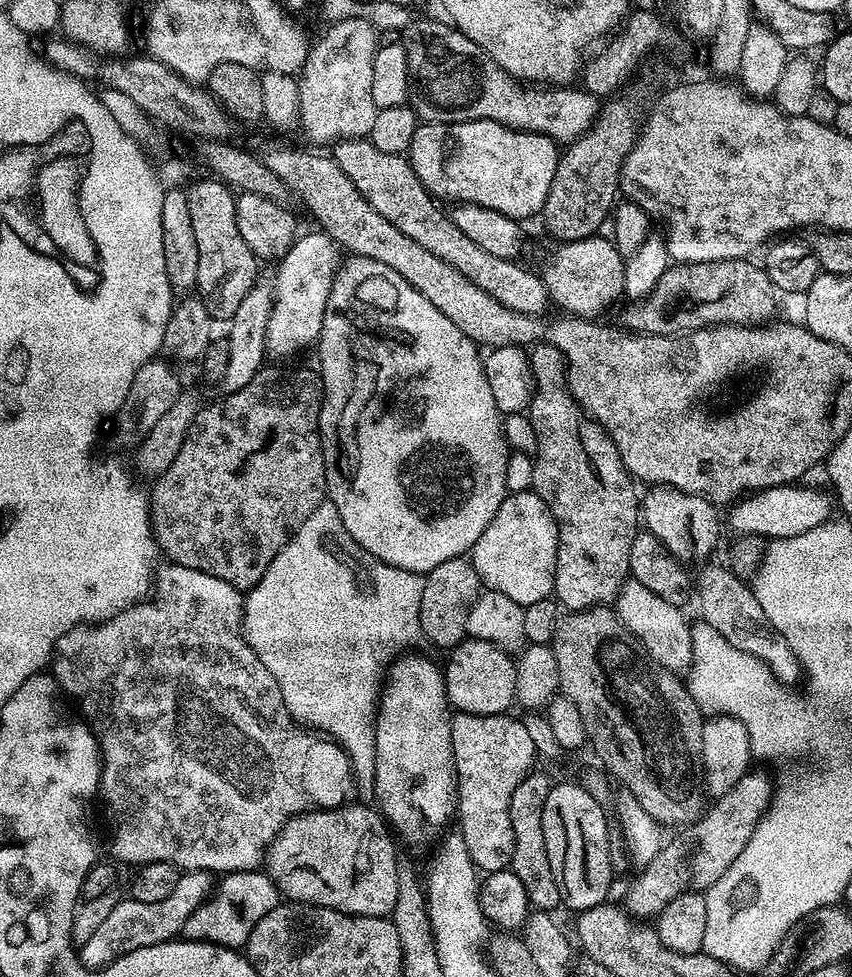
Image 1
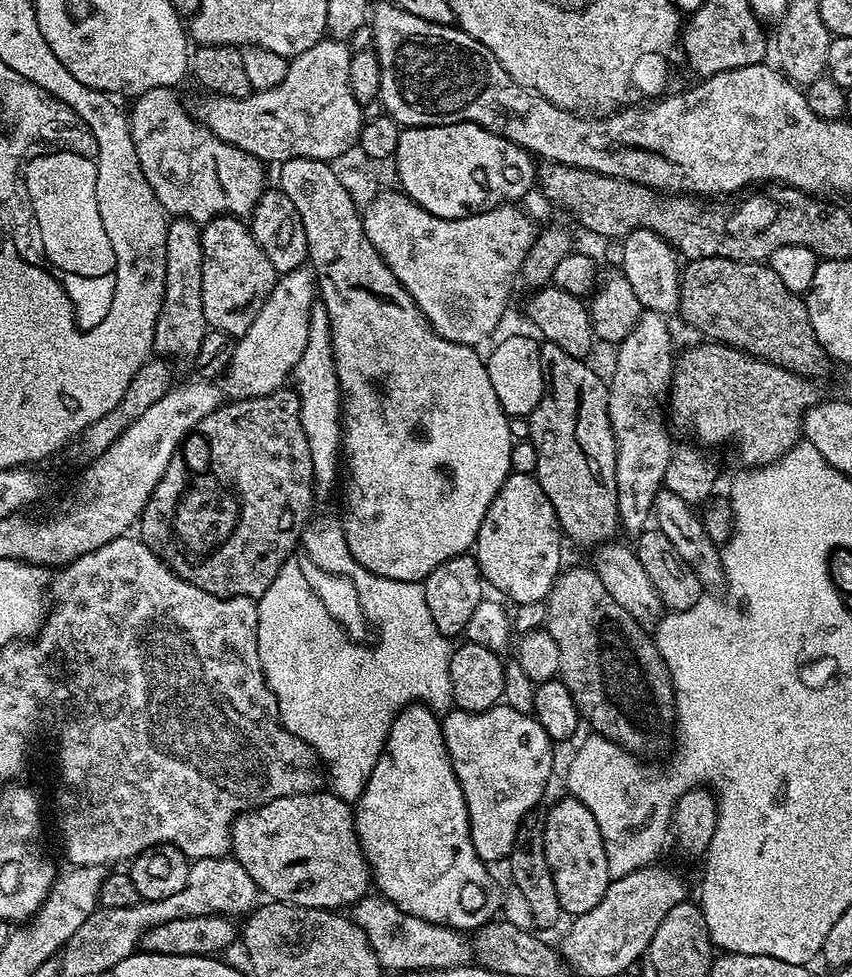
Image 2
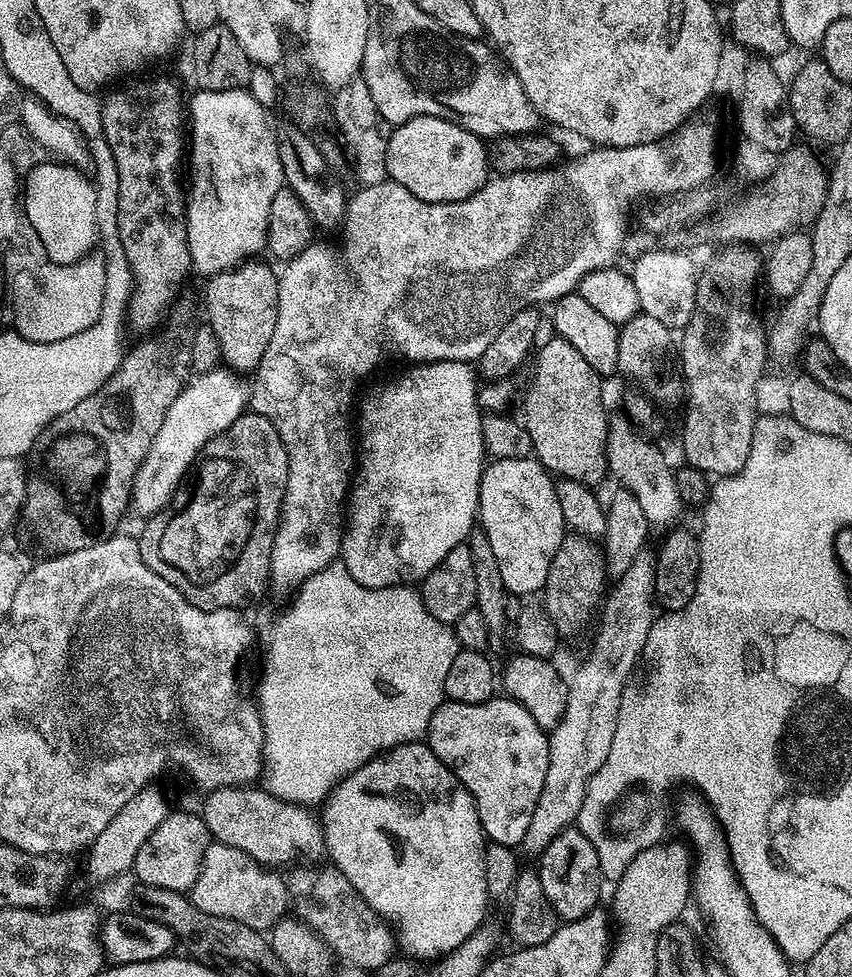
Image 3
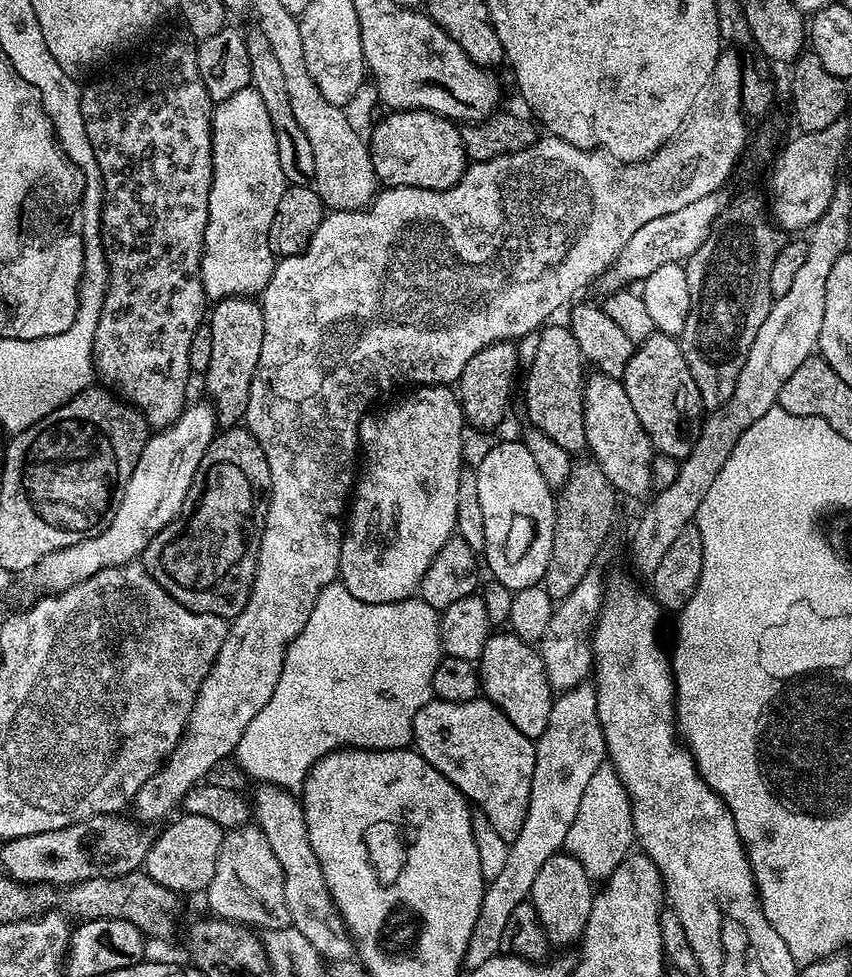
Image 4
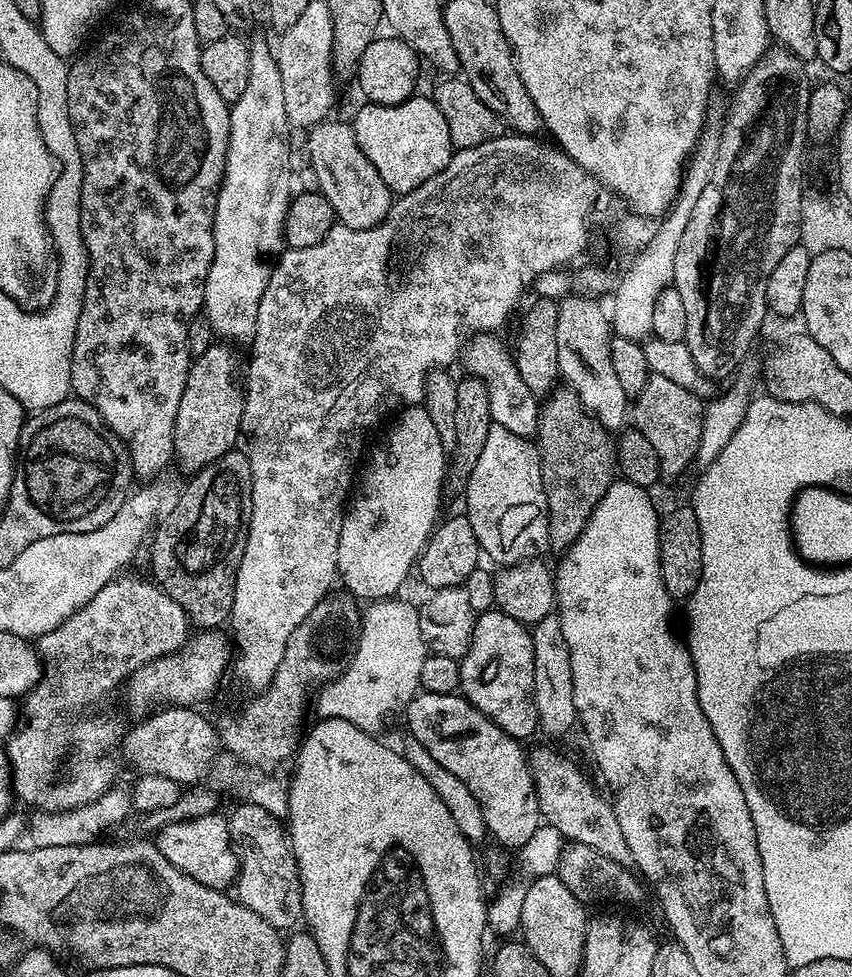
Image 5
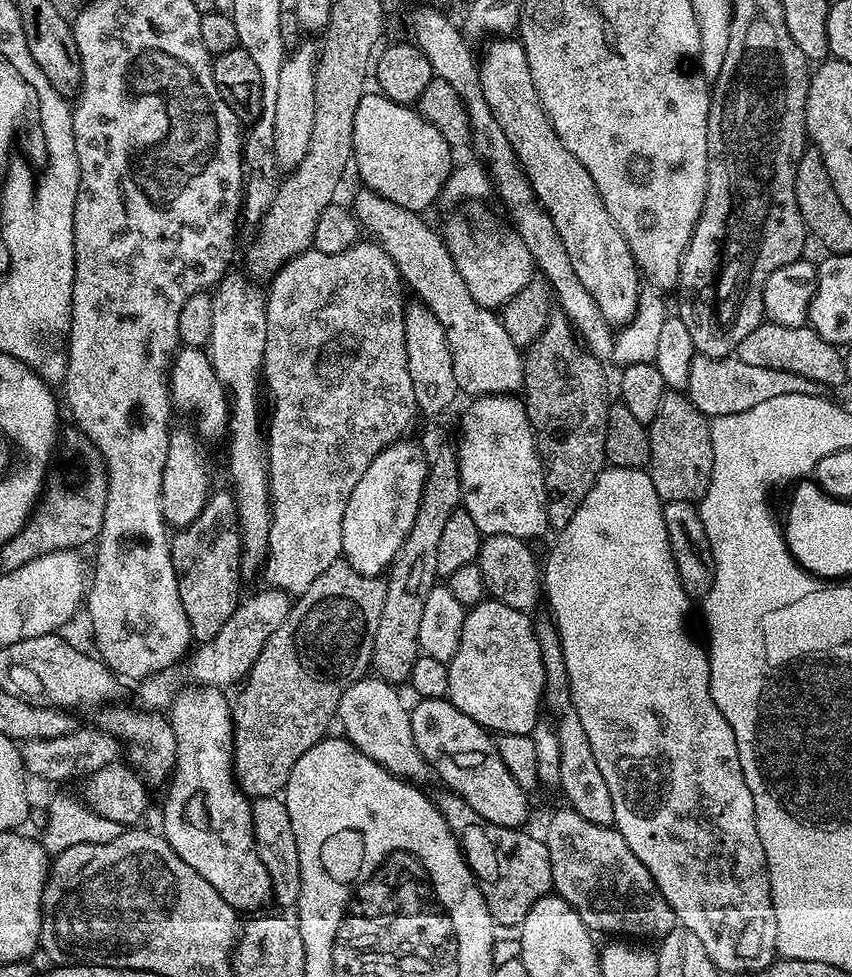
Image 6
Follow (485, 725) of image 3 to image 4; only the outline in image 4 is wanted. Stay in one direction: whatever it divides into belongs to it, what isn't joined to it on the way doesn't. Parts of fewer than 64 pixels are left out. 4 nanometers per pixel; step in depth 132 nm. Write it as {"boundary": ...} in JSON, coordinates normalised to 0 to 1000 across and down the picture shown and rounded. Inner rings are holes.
{"boundary":[[[572,714],[547,719],[508,715],[486,735],[487,769],[509,784],[570,837],[594,861],[608,858],[622,825],[629,764]]]}

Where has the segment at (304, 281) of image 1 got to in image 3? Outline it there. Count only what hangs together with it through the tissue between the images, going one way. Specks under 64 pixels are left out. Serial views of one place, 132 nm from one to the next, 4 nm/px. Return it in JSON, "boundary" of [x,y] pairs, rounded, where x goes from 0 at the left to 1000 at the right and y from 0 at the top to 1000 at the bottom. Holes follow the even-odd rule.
{"boundary":[[[259,375],[227,384],[217,393],[195,422],[195,432],[190,432],[190,440],[185,440],[173,469],[160,480],[154,515],[165,524],[165,529],[180,528],[192,520],[231,474],[235,462],[286,425],[293,414],[293,393],[282,385],[285,384],[281,380]]]}

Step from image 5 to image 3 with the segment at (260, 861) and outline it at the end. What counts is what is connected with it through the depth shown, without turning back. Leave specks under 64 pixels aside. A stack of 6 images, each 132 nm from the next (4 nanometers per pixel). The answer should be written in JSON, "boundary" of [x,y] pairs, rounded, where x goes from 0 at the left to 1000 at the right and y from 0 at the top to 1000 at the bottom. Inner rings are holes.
{"boundary":[[[252,862],[245,863],[237,878],[232,899],[223,910],[223,920],[229,929],[242,936],[270,940],[302,952],[318,951],[340,929],[338,906],[332,896],[329,898],[323,892],[299,884],[293,877],[284,874],[284,870],[275,870],[275,866]]]}

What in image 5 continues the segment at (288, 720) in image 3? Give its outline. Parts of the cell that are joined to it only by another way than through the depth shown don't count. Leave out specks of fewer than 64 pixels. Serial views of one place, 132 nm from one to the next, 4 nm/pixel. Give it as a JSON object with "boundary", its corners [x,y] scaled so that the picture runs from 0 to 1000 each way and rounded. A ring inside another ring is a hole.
{"boundary":[[[469,613],[444,614],[433,617],[428,626],[426,623],[418,668],[408,685],[405,688],[403,685],[393,694],[386,695],[379,701],[381,704],[372,710],[372,734],[405,737],[426,749],[446,751],[451,740],[464,729],[473,730],[484,713],[489,711],[495,678],[504,671],[505,664],[498,658],[489,619],[478,618]]]}

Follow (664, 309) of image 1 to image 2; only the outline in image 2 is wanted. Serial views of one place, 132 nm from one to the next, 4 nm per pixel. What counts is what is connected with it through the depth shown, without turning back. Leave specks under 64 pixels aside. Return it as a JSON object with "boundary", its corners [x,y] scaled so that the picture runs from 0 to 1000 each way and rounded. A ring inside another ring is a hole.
{"boundary":[[[819,264],[818,266],[806,267],[802,271],[798,280],[798,313],[797,322],[803,322],[803,328],[812,336],[818,336],[823,340],[823,345],[830,346],[832,349],[842,352],[852,352],[856,356],[870,356],[872,360],[878,360],[883,364],[890,365],[892,368],[904,371],[908,375],[918,375],[918,379],[927,379],[938,385],[947,385],[954,390],[962,391],[966,385],[972,385],[979,376],[979,369],[972,363],[972,359],[964,354],[960,346],[955,342],[955,334],[951,334],[951,321],[948,320],[948,312],[935,300],[923,297],[923,293],[918,289],[918,285],[913,285],[913,280],[908,280],[908,276],[901,273],[897,268],[884,268],[881,266],[858,266],[857,264]]]}

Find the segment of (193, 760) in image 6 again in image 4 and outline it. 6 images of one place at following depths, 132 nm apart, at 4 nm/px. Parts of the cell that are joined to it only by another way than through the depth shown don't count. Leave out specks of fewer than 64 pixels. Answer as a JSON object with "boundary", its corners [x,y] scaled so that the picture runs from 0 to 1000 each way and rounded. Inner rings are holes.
{"boundary":[[[219,833],[212,834],[212,836],[212,839],[204,840],[194,852],[189,851],[184,855],[171,874],[167,888],[176,899],[181,899],[181,903],[195,907],[201,913],[208,915],[217,915],[216,913],[238,914],[251,899],[251,888],[256,886],[256,870],[261,866],[264,849],[257,847],[251,841],[246,841],[246,837]]]}

